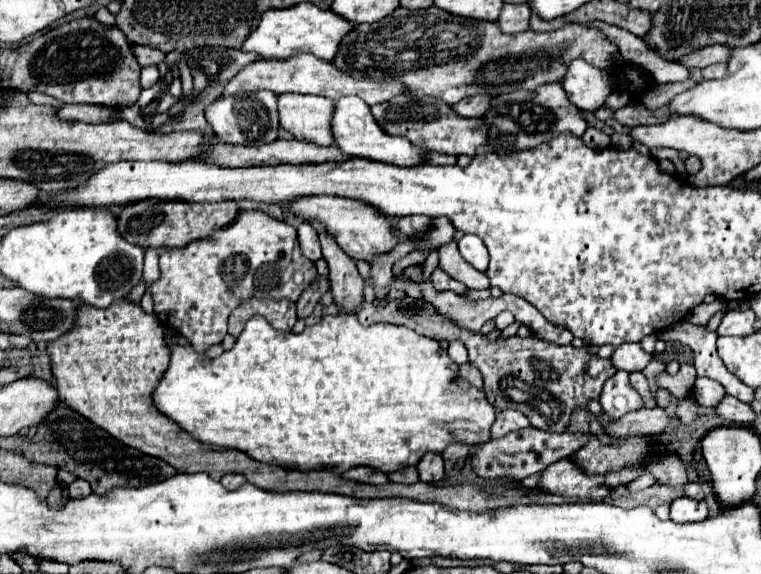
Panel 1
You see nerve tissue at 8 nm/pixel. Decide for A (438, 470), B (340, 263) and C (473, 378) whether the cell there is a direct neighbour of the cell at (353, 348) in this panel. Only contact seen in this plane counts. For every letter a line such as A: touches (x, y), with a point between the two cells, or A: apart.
A: touches (425, 453)
B: touches (348, 313)
C: touches (466, 380)

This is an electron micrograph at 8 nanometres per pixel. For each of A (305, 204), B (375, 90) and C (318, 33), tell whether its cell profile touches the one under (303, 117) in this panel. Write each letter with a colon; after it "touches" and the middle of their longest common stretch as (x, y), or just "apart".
A: apart
B: touches (307, 94)
C: apart

